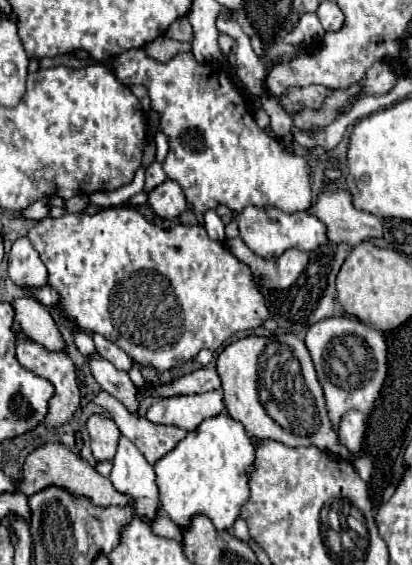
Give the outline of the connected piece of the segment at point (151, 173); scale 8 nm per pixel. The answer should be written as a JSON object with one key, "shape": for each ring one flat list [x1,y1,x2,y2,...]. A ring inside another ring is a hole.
{"shape":[[152,162,148,168,146,168,146,190,154,190,156,186,160,186,162,182,166,180,166,174,162,170,162,164,160,162]]}

